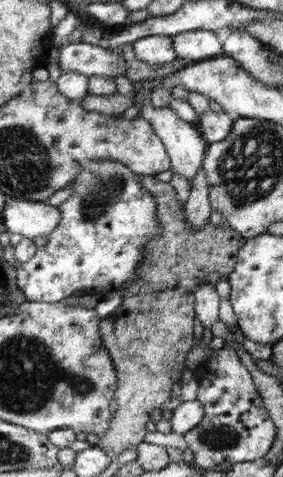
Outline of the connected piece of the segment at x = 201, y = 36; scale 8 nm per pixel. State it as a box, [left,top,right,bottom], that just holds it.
[172,30,224,62]

